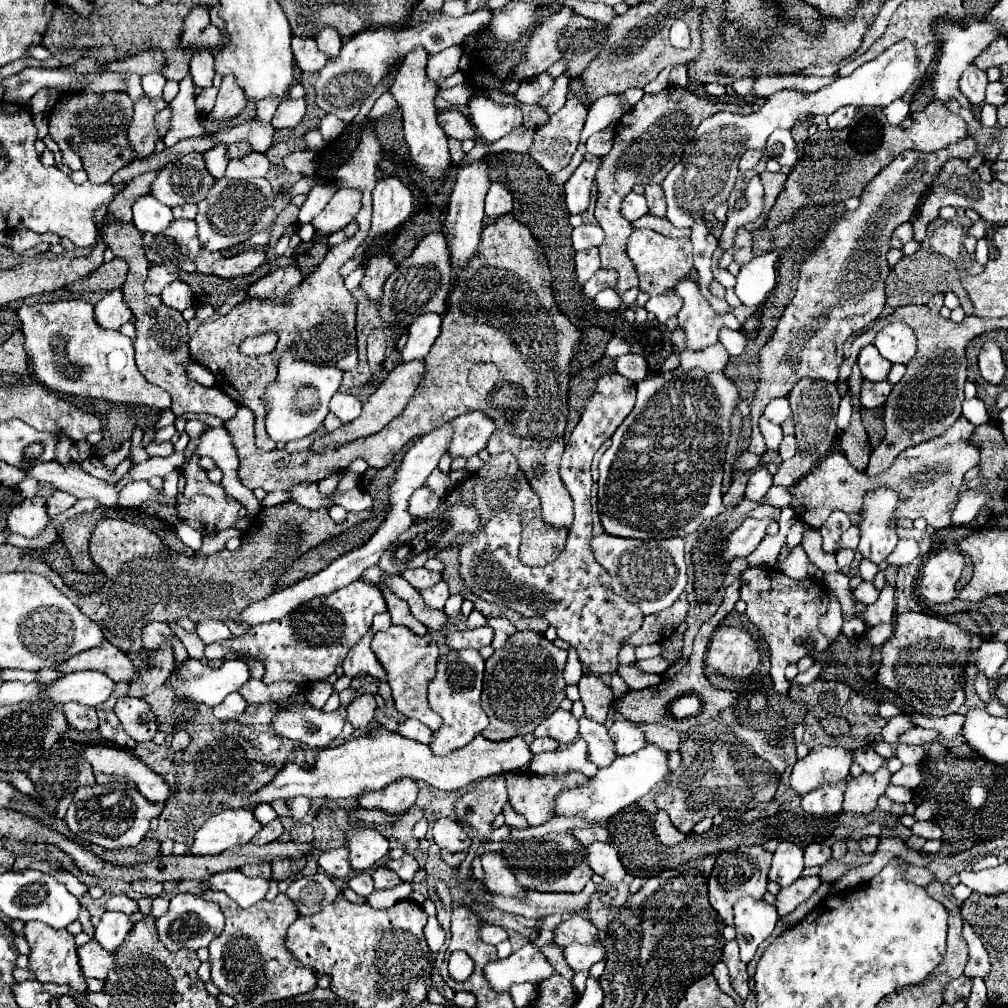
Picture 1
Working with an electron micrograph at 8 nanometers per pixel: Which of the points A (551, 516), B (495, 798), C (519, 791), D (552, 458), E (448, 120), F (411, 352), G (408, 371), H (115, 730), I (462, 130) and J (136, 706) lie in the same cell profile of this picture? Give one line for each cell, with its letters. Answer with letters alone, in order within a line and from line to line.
A D
B
C
E I
F
G
H
J

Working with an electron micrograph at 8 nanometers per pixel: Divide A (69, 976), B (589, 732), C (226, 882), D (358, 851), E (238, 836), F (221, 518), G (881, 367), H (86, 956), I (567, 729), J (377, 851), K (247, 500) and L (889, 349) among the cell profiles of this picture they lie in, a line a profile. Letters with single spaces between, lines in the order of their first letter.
A
B
C
D J
E
F
G
H
I
K
L

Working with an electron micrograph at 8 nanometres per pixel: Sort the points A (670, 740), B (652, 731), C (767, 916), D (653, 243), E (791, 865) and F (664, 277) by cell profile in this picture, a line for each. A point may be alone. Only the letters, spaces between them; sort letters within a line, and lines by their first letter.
A B
C
D F
E

